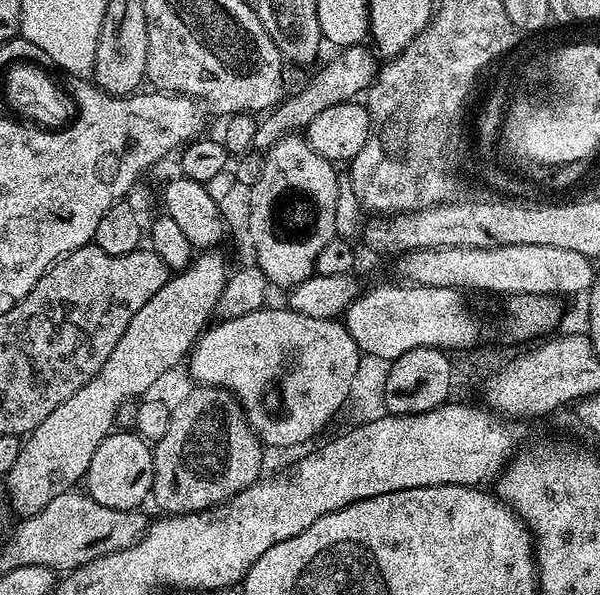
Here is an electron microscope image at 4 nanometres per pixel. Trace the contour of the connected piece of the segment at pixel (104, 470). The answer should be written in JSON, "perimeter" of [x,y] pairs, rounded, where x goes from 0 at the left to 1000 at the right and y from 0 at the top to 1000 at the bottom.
{"perimeter":[[[187,723],[162,748],[162,761],[155,761],[155,775],[148,775],[142,800],[142,825],[155,842],[162,842],[162,849],[222,859],[237,854],[238,844],[247,844],[255,815],[258,760],[253,746],[242,743],[223,723],[198,723]]]}

